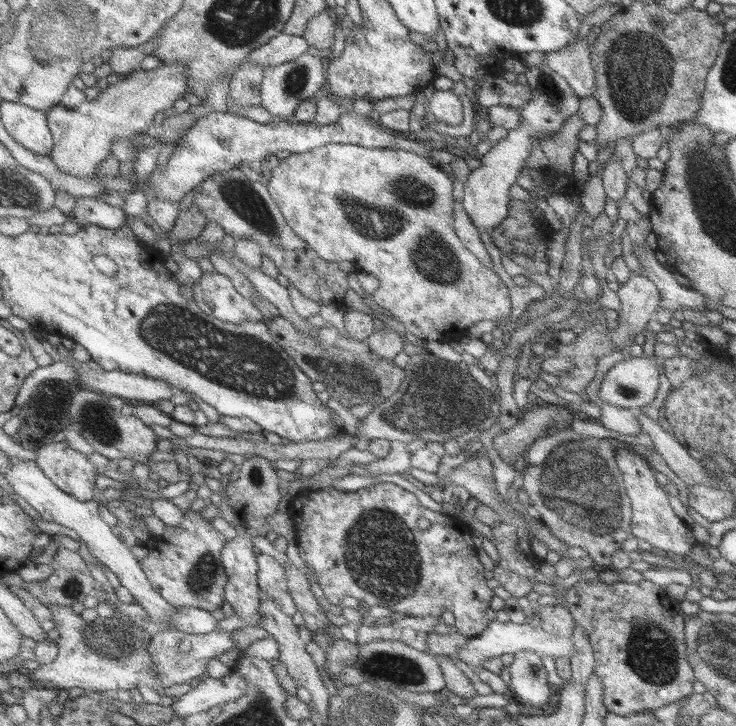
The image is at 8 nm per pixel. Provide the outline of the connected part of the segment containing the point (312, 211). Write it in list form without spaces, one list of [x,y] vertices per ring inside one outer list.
[[[328,144],[314,149],[305,154],[293,154],[289,158],[281,161],[278,168],[272,170],[272,177],[269,181],[269,189],[279,203],[279,207],[285,214],[287,222],[291,223],[292,228],[310,245],[320,258],[328,262],[340,262],[341,260],[350,261],[358,271],[372,274],[374,278],[380,281],[380,287],[372,293],[372,300],[383,310],[392,314],[392,317],[400,321],[406,332],[414,334],[416,338],[420,337],[424,342],[429,340],[438,340],[438,342],[447,342],[459,340],[467,329],[476,324],[479,320],[508,320],[511,314],[510,290],[500,276],[492,270],[493,266],[484,266],[472,252],[470,252],[458,238],[453,229],[453,206],[452,198],[453,177],[444,173],[437,164],[433,163],[426,155],[418,156],[409,151],[397,148],[379,149],[356,146],[351,144]]]

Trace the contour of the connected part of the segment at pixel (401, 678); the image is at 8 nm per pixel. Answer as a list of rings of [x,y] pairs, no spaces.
[[[376,640],[369,644],[357,644],[358,655],[354,662],[346,664],[340,676],[334,676],[337,684],[358,685],[370,683],[383,690],[409,690],[410,692],[434,692],[445,687],[440,665],[434,655],[412,648],[399,641]]]

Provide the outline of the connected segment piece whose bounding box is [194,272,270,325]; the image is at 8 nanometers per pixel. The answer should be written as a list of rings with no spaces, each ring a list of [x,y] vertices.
[[[223,272],[204,273],[203,277],[194,284],[194,293],[195,302],[205,314],[214,315],[227,323],[258,320],[258,322],[266,322],[270,325],[270,319],[259,310],[257,304],[248,299],[235,285],[235,282]]]

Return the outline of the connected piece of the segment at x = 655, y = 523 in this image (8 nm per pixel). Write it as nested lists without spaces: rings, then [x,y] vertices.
[[[616,449],[616,462],[622,474],[625,494],[631,503],[631,535],[639,541],[650,544],[658,553],[674,553],[689,558],[697,542],[691,533],[691,528],[674,513],[668,500],[668,494],[656,481],[656,470],[641,455],[628,449]]]

